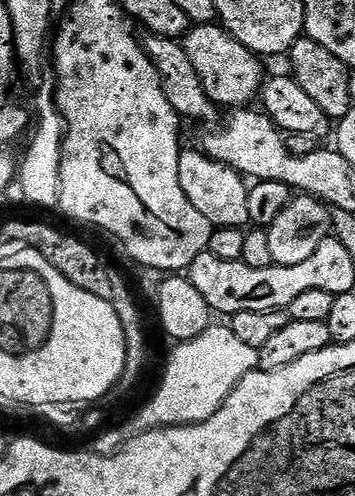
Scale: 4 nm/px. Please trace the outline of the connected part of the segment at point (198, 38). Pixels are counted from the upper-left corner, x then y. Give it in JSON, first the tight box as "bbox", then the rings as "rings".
{"bbox":[183,24,263,107],"rings":[[[220,24],[193,25],[185,34],[183,44],[195,71],[199,71],[205,93],[218,106],[249,107],[260,98],[263,88],[262,58],[243,47],[243,43],[239,43],[239,39],[235,39]]]}

